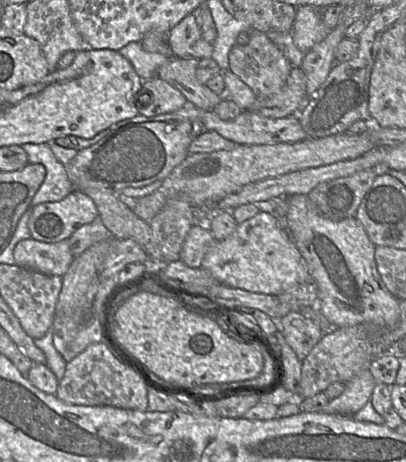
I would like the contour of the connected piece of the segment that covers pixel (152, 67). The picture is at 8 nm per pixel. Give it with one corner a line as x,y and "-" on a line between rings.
131,42
118,52
130,61
136,73
143,80
157,77
157,69
172,58
160,53
148,52
140,42

